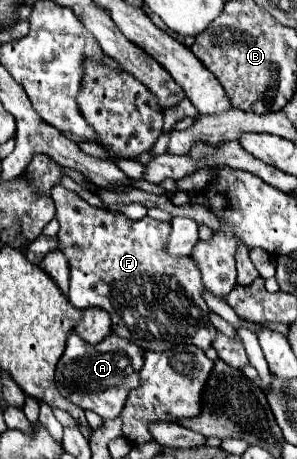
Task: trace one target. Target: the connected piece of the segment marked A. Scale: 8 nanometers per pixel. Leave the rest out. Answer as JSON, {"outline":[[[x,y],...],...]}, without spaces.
{"outline":[[[72,333],[56,367],[56,385],[58,389],[72,389],[72,403],[78,407],[90,409],[104,419],[116,419],[128,393],[140,385],[138,373],[144,365],[142,355],[144,351],[140,347],[116,335],[108,335],[98,345],[90,345]]]}

